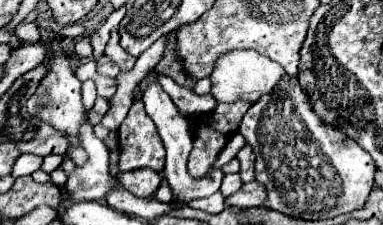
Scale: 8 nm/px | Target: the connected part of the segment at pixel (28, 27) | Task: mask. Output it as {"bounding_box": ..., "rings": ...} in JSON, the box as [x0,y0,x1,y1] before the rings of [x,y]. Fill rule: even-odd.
{"bounding_box":[16,22,40,42],"rings":[[[20,22],[16,30],[20,32],[20,38],[22,38],[22,40],[24,40],[24,36],[28,36],[28,42],[40,40],[40,32],[38,32],[36,22]]]}

